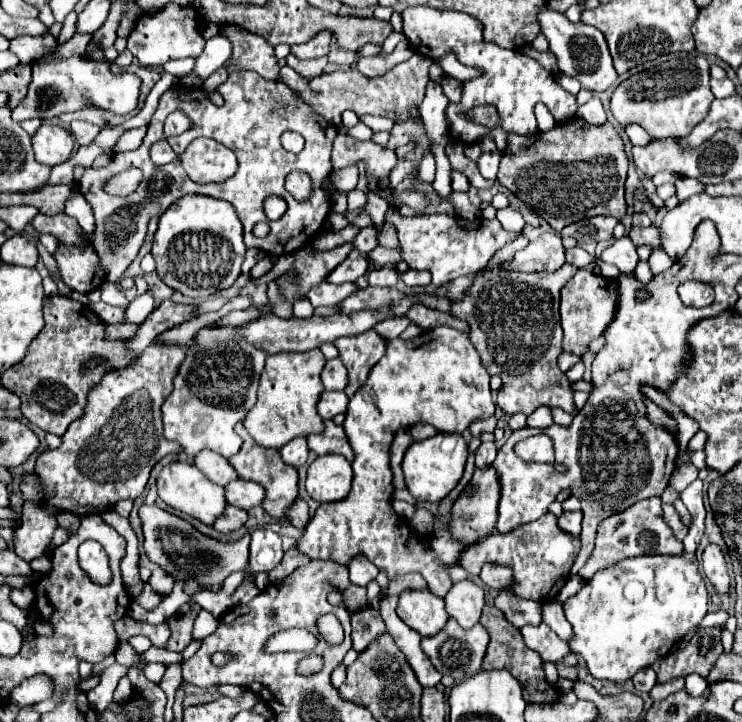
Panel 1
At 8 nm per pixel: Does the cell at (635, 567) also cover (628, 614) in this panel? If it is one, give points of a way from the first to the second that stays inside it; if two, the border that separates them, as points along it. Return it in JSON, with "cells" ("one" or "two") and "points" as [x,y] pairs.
{"cells":"one","points":[[650,590],[645,602]]}

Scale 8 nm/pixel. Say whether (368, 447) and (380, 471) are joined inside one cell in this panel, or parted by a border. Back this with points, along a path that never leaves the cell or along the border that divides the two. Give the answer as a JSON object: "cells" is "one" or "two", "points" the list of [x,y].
{"cells":"one","points":[[377,459]]}

